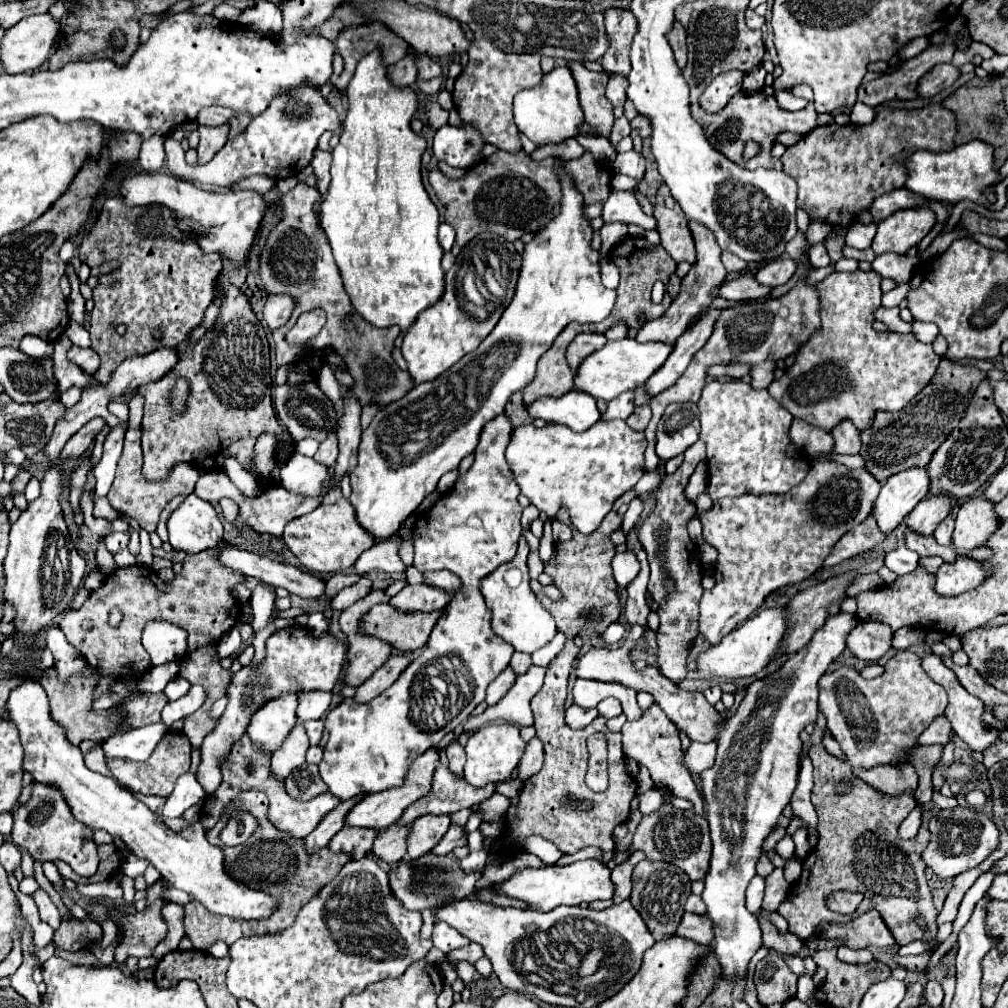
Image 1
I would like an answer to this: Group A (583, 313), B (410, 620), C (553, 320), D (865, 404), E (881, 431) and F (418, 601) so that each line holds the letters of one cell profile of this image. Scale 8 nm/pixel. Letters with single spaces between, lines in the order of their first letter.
A C
B
D
E
F

